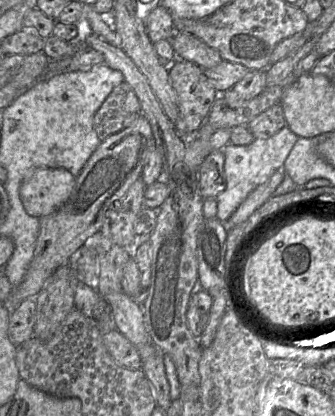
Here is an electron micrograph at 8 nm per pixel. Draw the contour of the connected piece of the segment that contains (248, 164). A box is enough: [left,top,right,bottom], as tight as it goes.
[216,127,299,223]

